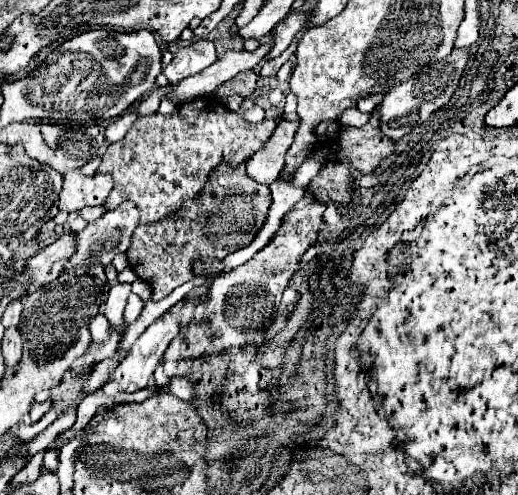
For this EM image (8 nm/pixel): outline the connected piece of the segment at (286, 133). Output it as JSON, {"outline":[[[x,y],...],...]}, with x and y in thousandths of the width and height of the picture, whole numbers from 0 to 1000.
{"outline":[[[541,240],[517,289],[475,329],[475,354],[510,374],[529,370],[548,333],[548,309],[564,293],[571,261],[575,261],[575,244]]]}

